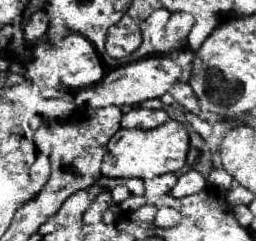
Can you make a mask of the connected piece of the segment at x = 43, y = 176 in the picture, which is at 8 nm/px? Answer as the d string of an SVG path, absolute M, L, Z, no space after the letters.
M41 154L41 156L37 156L35 164L31 166L31 186L29 186L29 188L33 188L33 192L35 192L35 194L45 186L47 178L49 178L49 172L51 172L49 158L45 158L43 154Z

